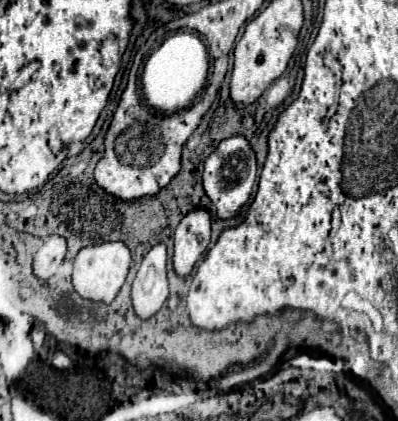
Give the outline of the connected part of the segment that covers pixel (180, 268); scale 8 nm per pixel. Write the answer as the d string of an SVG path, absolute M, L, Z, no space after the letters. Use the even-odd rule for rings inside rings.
M193 210L179 222L175 230L175 254L173 254L173 268L177 276L185 278L191 274L197 260L209 248L209 234L211 222L207 210Z

